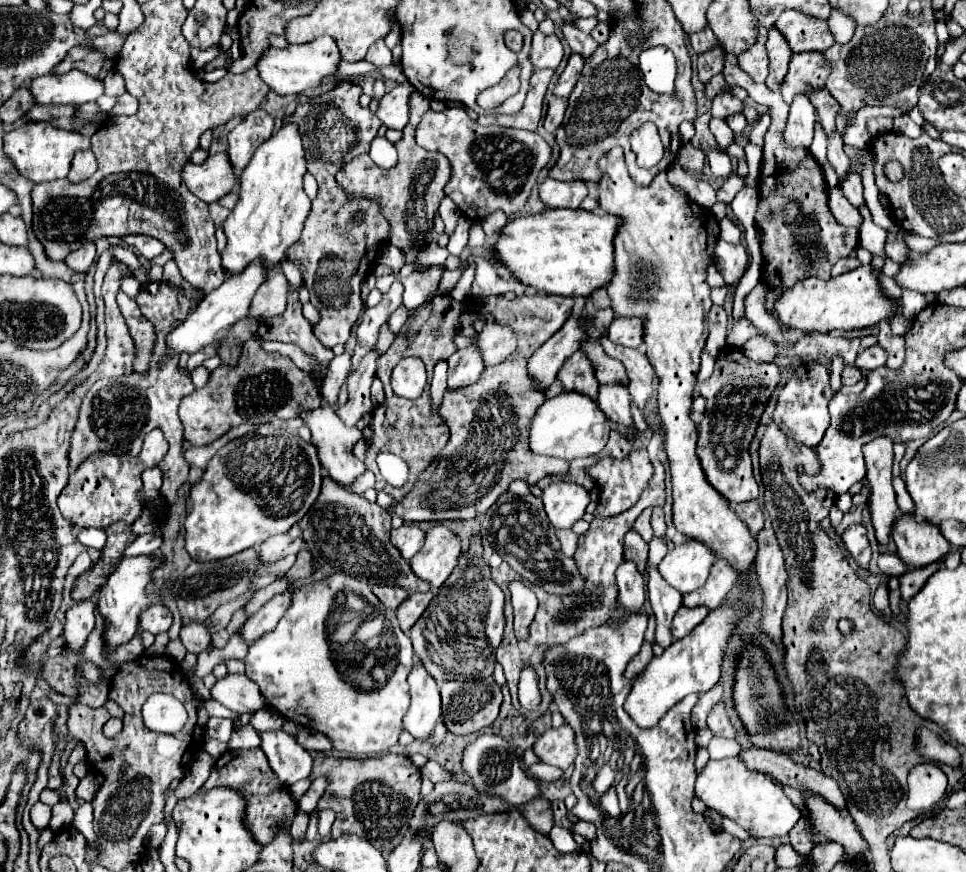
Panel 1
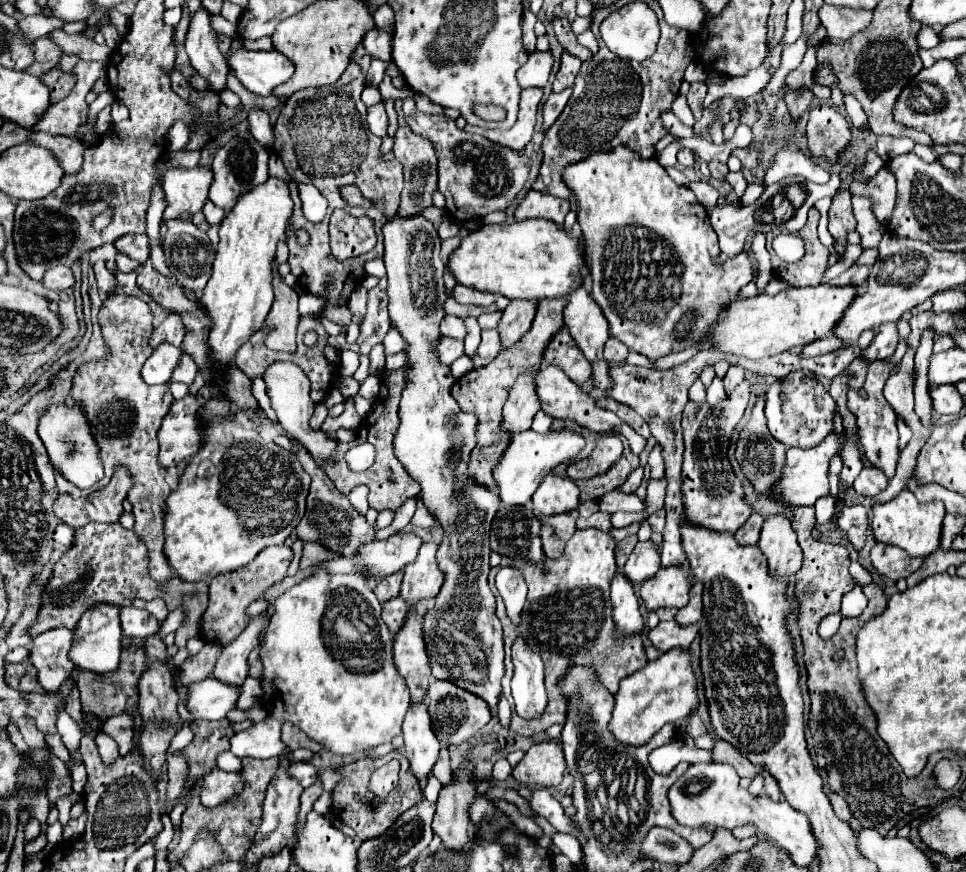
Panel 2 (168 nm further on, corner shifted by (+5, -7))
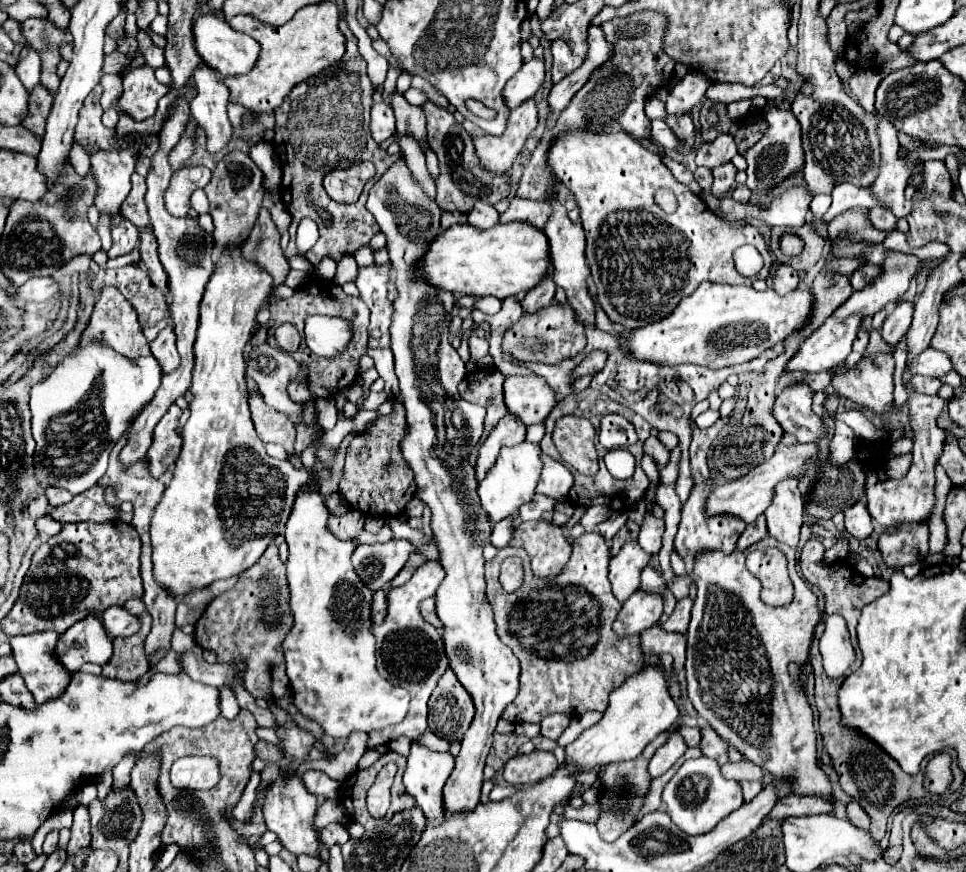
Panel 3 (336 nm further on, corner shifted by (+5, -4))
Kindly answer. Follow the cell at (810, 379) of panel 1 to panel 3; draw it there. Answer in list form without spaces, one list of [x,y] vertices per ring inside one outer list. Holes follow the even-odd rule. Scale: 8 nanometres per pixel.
[[[797,382],[785,386],[773,404],[773,418],[781,424],[783,432],[793,436],[799,444],[819,442],[829,432],[825,420],[813,412],[811,400],[813,390],[809,384]]]

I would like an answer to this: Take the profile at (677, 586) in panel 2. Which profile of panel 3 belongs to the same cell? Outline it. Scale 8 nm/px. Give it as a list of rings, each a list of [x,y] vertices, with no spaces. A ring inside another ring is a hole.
[[[637,590],[623,604],[623,608],[621,608],[621,612],[619,612],[619,616],[617,616],[615,624],[613,624],[613,630],[619,636],[641,634],[643,630],[657,624],[661,614],[663,614],[661,596],[657,596],[655,592]]]

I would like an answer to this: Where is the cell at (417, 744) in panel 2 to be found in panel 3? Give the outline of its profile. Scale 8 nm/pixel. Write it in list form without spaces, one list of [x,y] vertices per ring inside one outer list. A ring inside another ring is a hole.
[[[421,742],[411,744],[403,784],[427,818],[443,814],[441,788],[453,770],[453,762],[451,752],[435,752]]]

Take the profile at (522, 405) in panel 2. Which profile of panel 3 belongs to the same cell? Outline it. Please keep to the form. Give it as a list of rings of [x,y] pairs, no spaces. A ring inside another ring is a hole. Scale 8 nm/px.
[[[505,414],[497,426],[491,430],[489,438],[483,442],[479,456],[477,456],[477,480],[483,480],[487,470],[495,464],[495,458],[499,454],[499,450],[503,446],[513,446],[525,440],[525,424],[521,424],[521,420],[517,420],[517,416],[509,416]]]

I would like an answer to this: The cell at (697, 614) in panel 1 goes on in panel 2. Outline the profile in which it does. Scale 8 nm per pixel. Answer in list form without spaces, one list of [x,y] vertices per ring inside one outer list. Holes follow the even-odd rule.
[[[661,621],[655,629],[649,631],[649,641],[659,651],[671,651],[675,647],[689,649],[693,639],[697,637],[697,625],[693,627],[677,627],[675,621]]]

